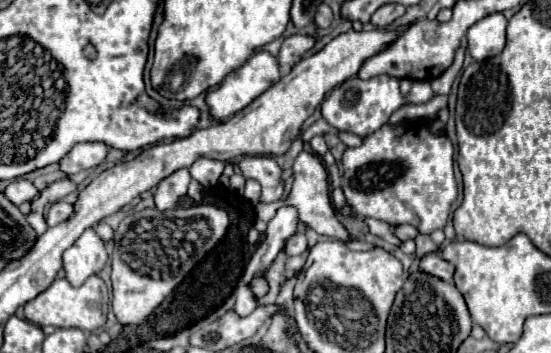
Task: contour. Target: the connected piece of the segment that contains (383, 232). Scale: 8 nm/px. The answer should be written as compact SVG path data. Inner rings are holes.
M364 218L364 222L368 224L370 234L374 234L374 236L382 236L382 238L386 238L388 242L398 244L398 240L394 240L394 236L390 234L390 226L388 226L388 224L380 224L378 220L372 220L372 218Z

